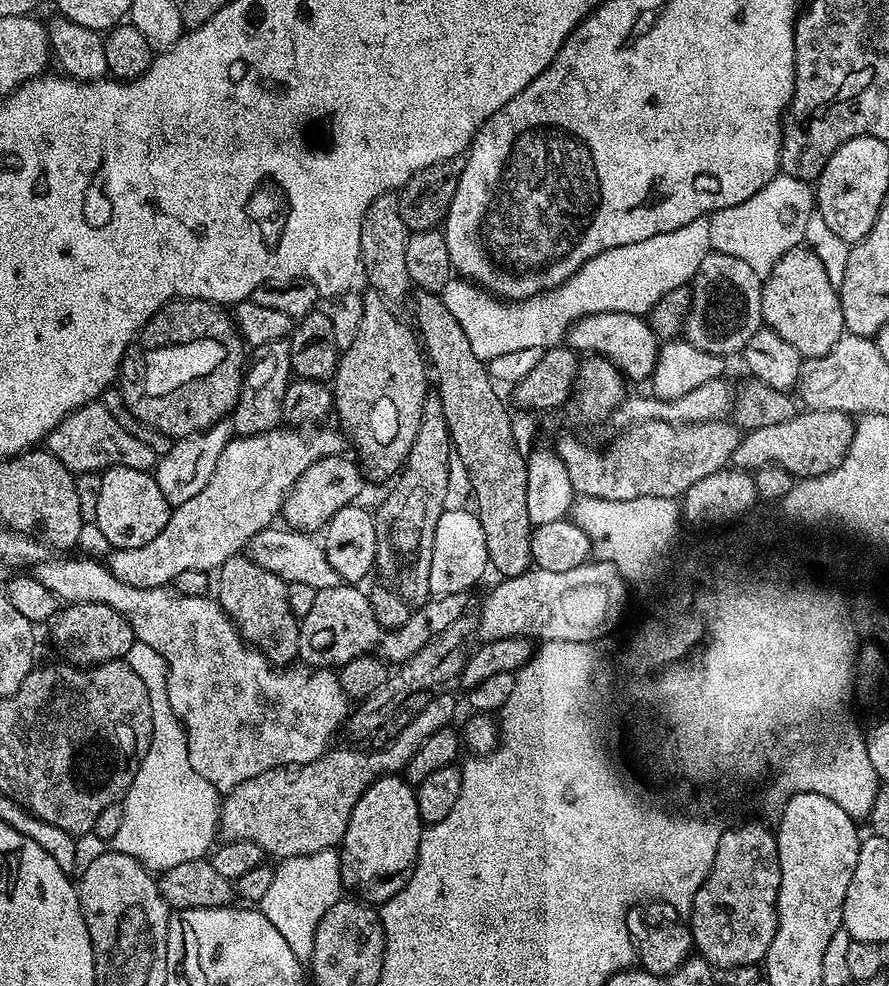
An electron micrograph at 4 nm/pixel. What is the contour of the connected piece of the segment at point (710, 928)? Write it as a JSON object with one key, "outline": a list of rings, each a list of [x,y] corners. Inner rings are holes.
{"outline":[[[738,824],[729,827],[718,842],[718,850],[714,854],[714,866],[706,882],[702,882],[698,894],[694,894],[692,911],[686,916],[686,923],[692,930],[695,951],[716,970],[730,966],[760,964],[770,950],[770,942],[774,942],[778,926],[776,907],[780,889],[780,863],[776,833],[764,824]]]}

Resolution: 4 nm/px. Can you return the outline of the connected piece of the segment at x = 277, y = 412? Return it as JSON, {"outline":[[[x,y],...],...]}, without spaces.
{"outline":[[[287,339],[260,345],[254,349],[254,355],[256,361],[247,365],[240,397],[230,413],[230,423],[236,436],[269,432],[284,420],[286,390],[294,376],[290,366],[290,346]]]}

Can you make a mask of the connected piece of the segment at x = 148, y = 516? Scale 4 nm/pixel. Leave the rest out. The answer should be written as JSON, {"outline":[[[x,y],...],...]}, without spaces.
{"outline":[[[130,466],[104,469],[95,522],[113,549],[146,546],[146,542],[158,538],[166,526],[169,511],[170,506],[166,498],[162,498],[162,490],[158,490],[158,482],[152,472],[130,470]]]}

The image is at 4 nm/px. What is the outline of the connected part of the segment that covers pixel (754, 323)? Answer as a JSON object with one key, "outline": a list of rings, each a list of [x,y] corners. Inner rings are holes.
{"outline":[[[709,252],[706,258],[702,258],[702,266],[694,274],[690,282],[692,289],[692,301],[688,317],[684,323],[683,335],[698,350],[709,351],[712,354],[731,358],[732,355],[743,353],[746,342],[750,342],[750,334],[754,334],[764,324],[762,314],[762,277],[754,274],[742,258],[730,258],[730,254],[721,252]]]}

